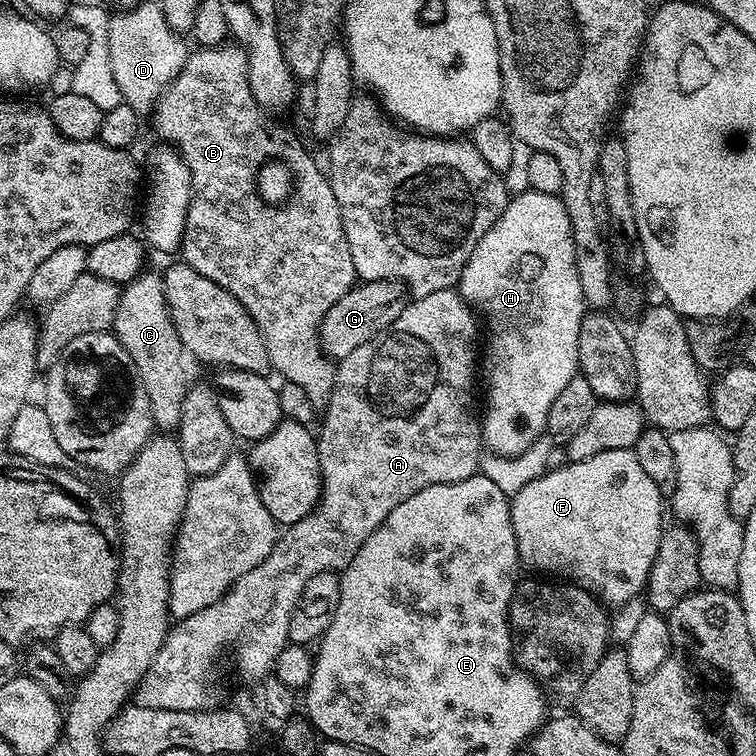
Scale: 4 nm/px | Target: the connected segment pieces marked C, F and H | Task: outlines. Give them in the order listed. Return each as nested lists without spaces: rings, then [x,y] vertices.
[[[145,270],[123,285],[111,331],[122,350],[130,354],[130,362],[134,362],[138,382],[142,382],[142,390],[146,390],[146,398],[150,398],[153,425],[160,430],[179,429],[182,402],[188,393],[190,381],[184,369],[186,353],[168,313],[164,282],[159,271]]]
[[[630,448],[606,450],[602,454],[594,454],[594,458],[564,462],[561,468],[555,468],[553,467],[551,470],[543,472],[541,476],[534,478],[534,482],[526,482],[526,486],[522,486],[522,490],[518,490],[515,496],[511,497],[514,538],[516,539],[521,561],[525,565],[533,564],[540,572],[553,572],[556,575],[553,577],[563,578],[565,581],[575,584],[577,588],[585,588],[597,600],[608,606],[611,606],[611,604],[619,606],[637,599],[645,591],[648,575],[650,574],[650,566],[654,562],[654,554],[658,554],[660,539],[666,527],[666,521],[664,521],[666,504],[665,501],[664,504],[660,501],[662,499],[660,488],[654,486],[654,482],[643,472],[642,465],[638,463],[635,451]]]
[[[531,190],[513,195],[498,222],[494,222],[494,226],[482,234],[478,246],[474,246],[460,275],[458,293],[468,307],[479,313],[482,320],[484,315],[488,323],[488,345],[482,348],[482,380],[484,376],[488,387],[488,409],[484,416],[482,412],[483,447],[497,456],[517,456],[545,435],[550,402],[558,398],[580,366],[578,330],[586,305],[574,266],[570,220],[560,197]]]

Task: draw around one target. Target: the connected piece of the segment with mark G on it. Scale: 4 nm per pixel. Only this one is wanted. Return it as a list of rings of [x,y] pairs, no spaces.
[[[370,280],[357,283],[347,294],[336,300],[323,316],[320,324],[321,348],[333,359],[344,359],[358,346],[362,346],[362,342],[370,342],[370,338],[391,328],[394,318],[402,314],[405,303],[406,289],[399,280]]]

